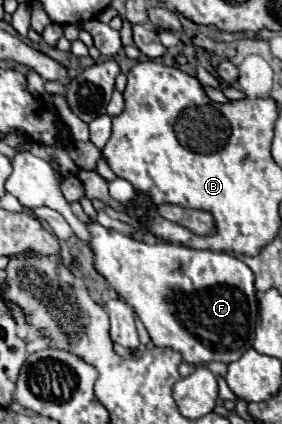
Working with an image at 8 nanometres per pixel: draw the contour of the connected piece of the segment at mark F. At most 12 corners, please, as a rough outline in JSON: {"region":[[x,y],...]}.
{"region":[[97,222],[95,268],[195,368],[251,348],[255,276]]}

